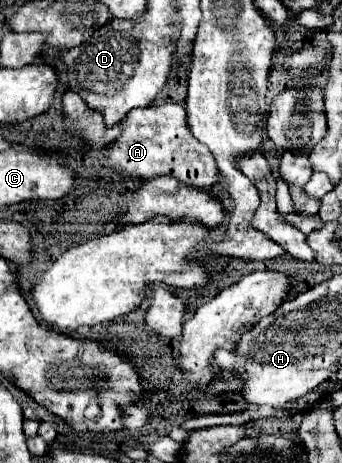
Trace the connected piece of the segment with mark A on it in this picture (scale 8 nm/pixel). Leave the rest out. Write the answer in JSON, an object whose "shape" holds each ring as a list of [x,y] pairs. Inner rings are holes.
{"shape":[[[179,104],[149,106],[129,112],[121,120],[121,136],[107,146],[103,166],[115,168],[123,176],[135,178],[169,174],[193,188],[211,186],[219,178],[213,156],[201,142],[193,140],[193,136],[185,132],[185,110]]]}

